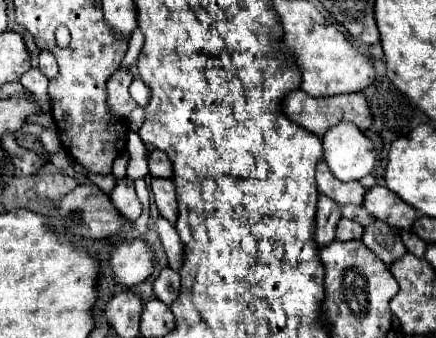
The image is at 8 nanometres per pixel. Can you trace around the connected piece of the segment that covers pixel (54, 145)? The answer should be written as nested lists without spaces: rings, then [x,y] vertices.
[[[46,129],[42,135],[40,135],[40,141],[44,145],[44,149],[50,153],[50,155],[56,155],[60,149],[62,149],[62,143],[58,139],[58,133],[52,131],[52,129]]]

